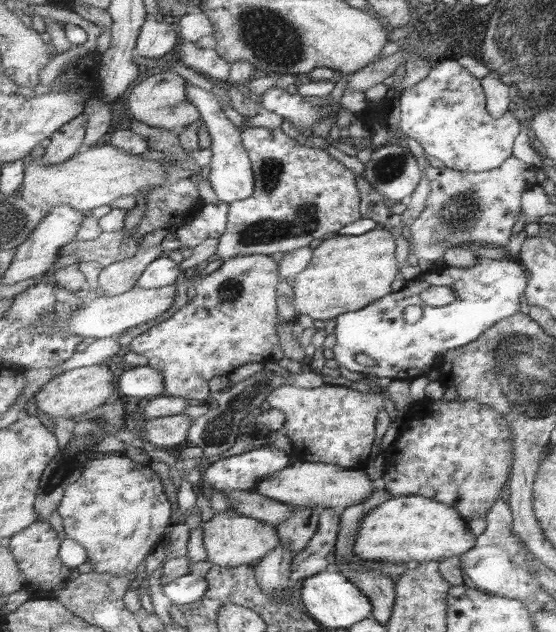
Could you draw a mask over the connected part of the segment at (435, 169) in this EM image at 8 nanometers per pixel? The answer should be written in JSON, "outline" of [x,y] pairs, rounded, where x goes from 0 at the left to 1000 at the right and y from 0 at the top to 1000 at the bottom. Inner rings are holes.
{"outline":[[[768,245],[754,248],[754,255],[766,283],[772,285],[775,302],[761,334],[736,362],[741,389],[737,397],[752,411],[764,413],[768,421],[790,422],[802,394],[813,394],[820,388],[914,391],[917,375],[946,342],[939,334],[939,309],[959,294],[971,293],[968,264],[942,258],[924,247],[917,247],[899,264],[872,272],[829,272],[782,258]]]}

